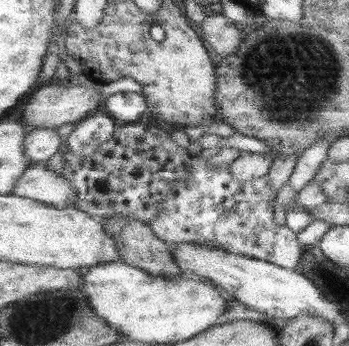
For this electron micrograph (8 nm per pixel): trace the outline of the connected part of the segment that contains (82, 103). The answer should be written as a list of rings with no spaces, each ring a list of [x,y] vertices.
[[[57,84],[45,85],[39,88],[31,96],[28,103],[20,108],[20,119],[30,130],[37,128],[57,130],[63,125],[84,121],[95,111],[98,111],[98,107],[103,100],[101,91],[93,88],[93,86],[77,85],[66,88]]]

